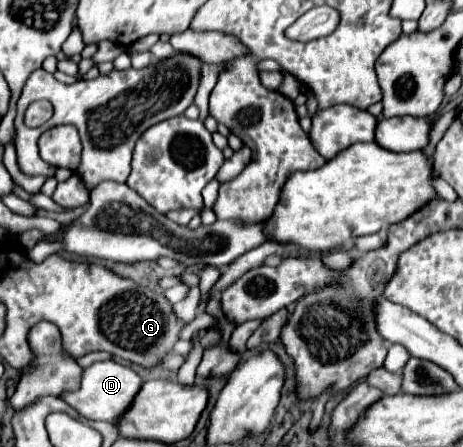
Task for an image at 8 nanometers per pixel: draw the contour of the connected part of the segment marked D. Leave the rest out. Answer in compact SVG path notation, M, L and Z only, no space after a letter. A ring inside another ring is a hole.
M100 361L88 369L84 369L80 389L66 393L62 399L66 403L70 403L74 409L78 409L80 415L86 419L118 423L120 417L130 409L130 405L132 405L136 393L140 391L142 383L144 381L140 379L140 375L136 371L132 371L130 367L124 367L116 361Z

